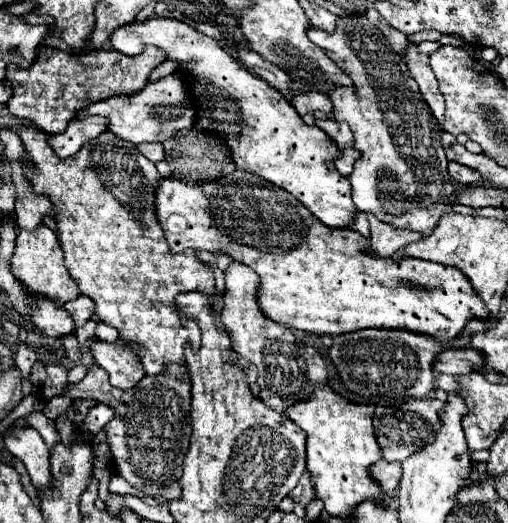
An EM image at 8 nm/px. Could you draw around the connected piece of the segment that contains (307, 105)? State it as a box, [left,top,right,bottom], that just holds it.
[289,91,331,117]

